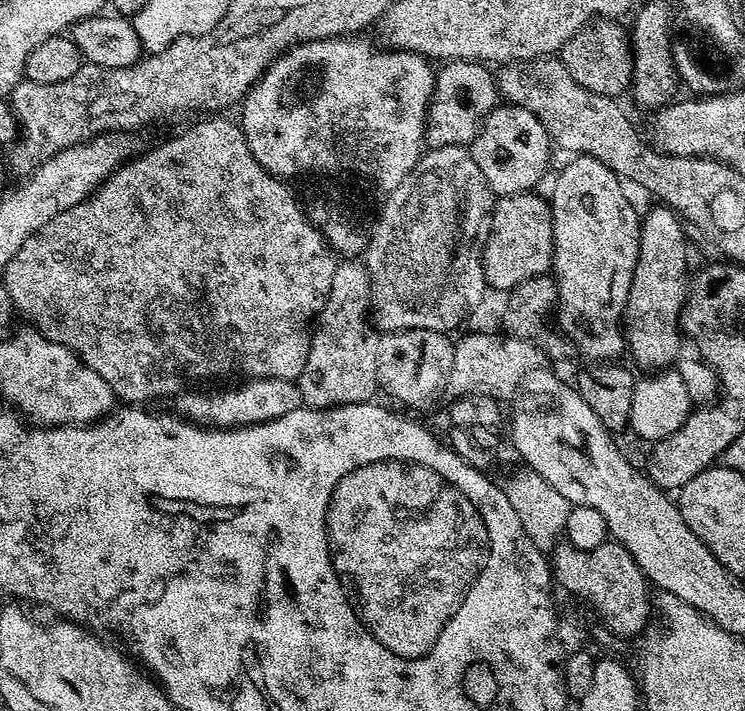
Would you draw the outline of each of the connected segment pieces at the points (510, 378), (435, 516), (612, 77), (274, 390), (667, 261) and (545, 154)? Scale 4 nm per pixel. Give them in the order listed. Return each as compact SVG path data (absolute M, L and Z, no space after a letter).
M472 332L454 344L454 362L444 380L445 397L457 400L463 396L493 396L507 402L520 388L527 372L532 372L542 361L542 353L530 342L507 334L491 336L488 332Z
M376 456L376 460L364 460L364 464L356 464L356 468L348 468L336 484L332 484L332 492L328 492L328 500L324 500L324 552L328 552L328 568L332 568L332 576L336 576L336 584L340 584L340 596L344 596L344 604L348 604L348 612L356 616L356 624L388 652L388 656L396 656L396 660L404 660L404 664L416 664L416 660L428 660L432 652L436 652L436 644L440 644L440 636L448 632L448 624L460 616L460 608L468 604L468 596L472 596L472 588L480 584L480 576L488 572L488 564L492 564L492 532L488 532L488 520L484 520L484 512L476 508L476 500L460 488L460 484L452 484L440 468L432 468L432 464L424 464L424 460L408 460L408 456Z
M596 18L576 31L558 53L558 59L570 70L570 78L578 86L586 86L594 94L613 98L627 93L632 79L632 45L629 33L612 18Z
M256 379L241 383L242 386L236 388L228 388L226 390L214 390L212 392L196 392L200 390L190 390L181 393L175 403L175 408L179 415L201 423L205 426L221 428L221 427L244 427L248 424L261 424L263 421L270 421L282 414L290 413L292 410L303 405L300 387L295 381L286 379Z
M656 206L648 213L643 213L640 222L640 249L638 262L634 266L634 278L630 282L630 294L626 298L624 315L622 317L622 331L626 341L627 351L632 351L636 359L635 367L650 368L646 370L668 370L681 359L680 313L688 295L690 271L688 272L688 240L684 237L685 225L681 217L667 206Z
M497 103L492 113L484 117L484 122L473 137L470 151L482 178L491 186L497 197L513 196L519 192L535 189L536 183L548 168L548 159L554 153L554 142L548 137L546 126L517 104Z

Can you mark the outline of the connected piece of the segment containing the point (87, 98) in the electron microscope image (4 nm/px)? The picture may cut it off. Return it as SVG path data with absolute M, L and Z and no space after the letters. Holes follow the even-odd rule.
M86 62L78 74L66 78L66 82L39 84L27 78L21 80L10 97L22 129L22 135L11 149L10 160L15 171L17 168L20 172L31 174L43 160L58 154L58 150L66 150L88 140L88 132L96 134L96 128L102 128L105 132L128 132L124 124L135 124L138 130L143 129L140 120L146 121L148 112L144 108L148 102L142 100L140 104L134 84L124 80L130 76L138 78L136 72L138 70L132 70L132 64L111 68ZM140 106L142 112L138 112Z

